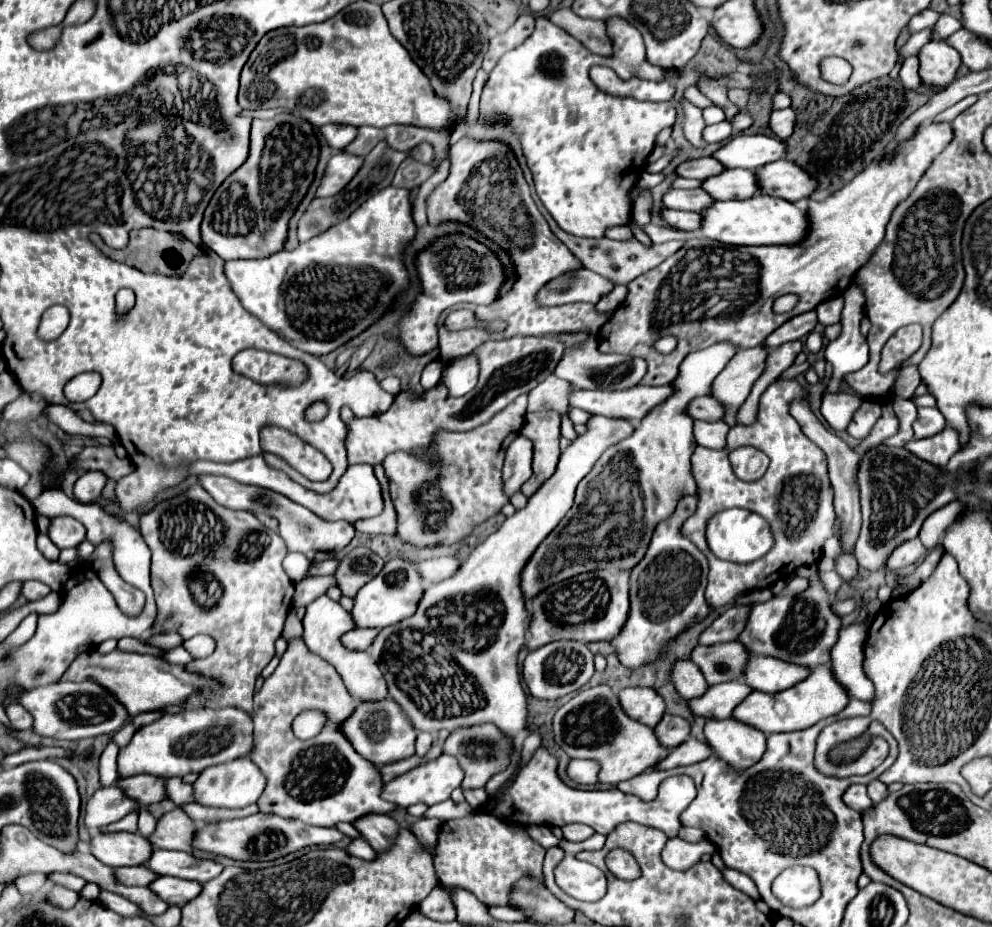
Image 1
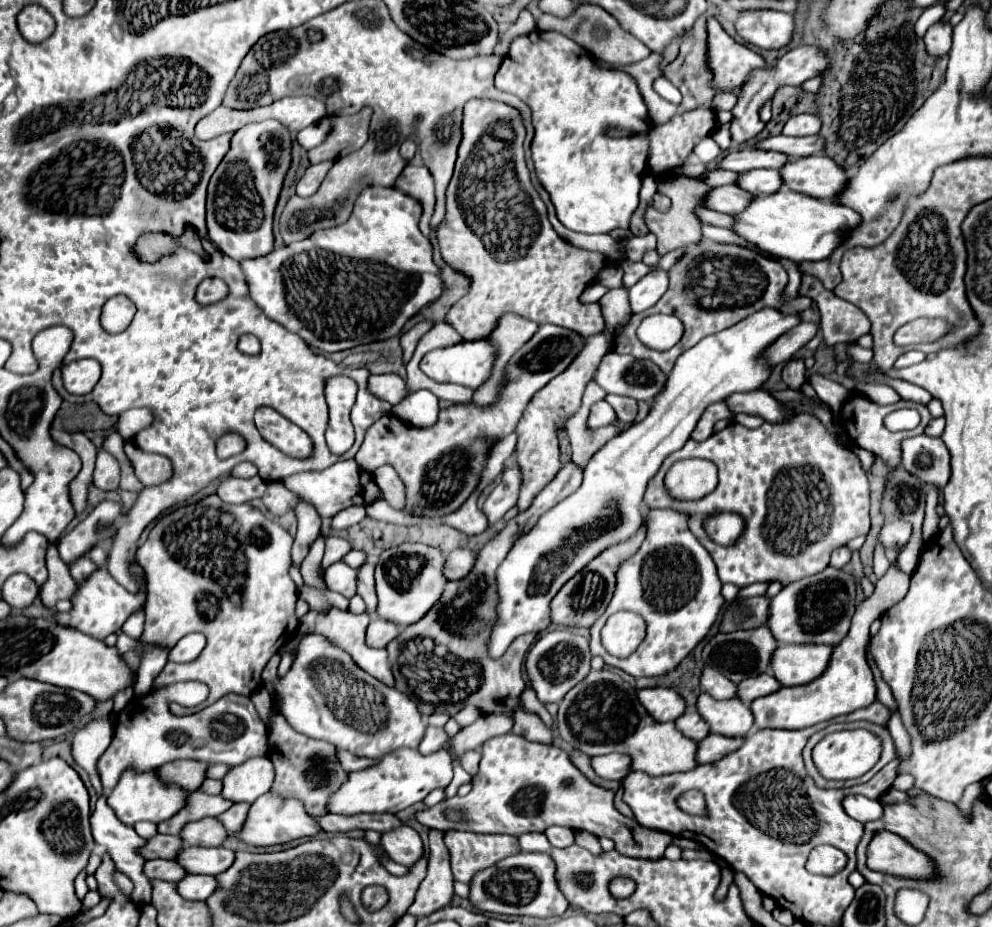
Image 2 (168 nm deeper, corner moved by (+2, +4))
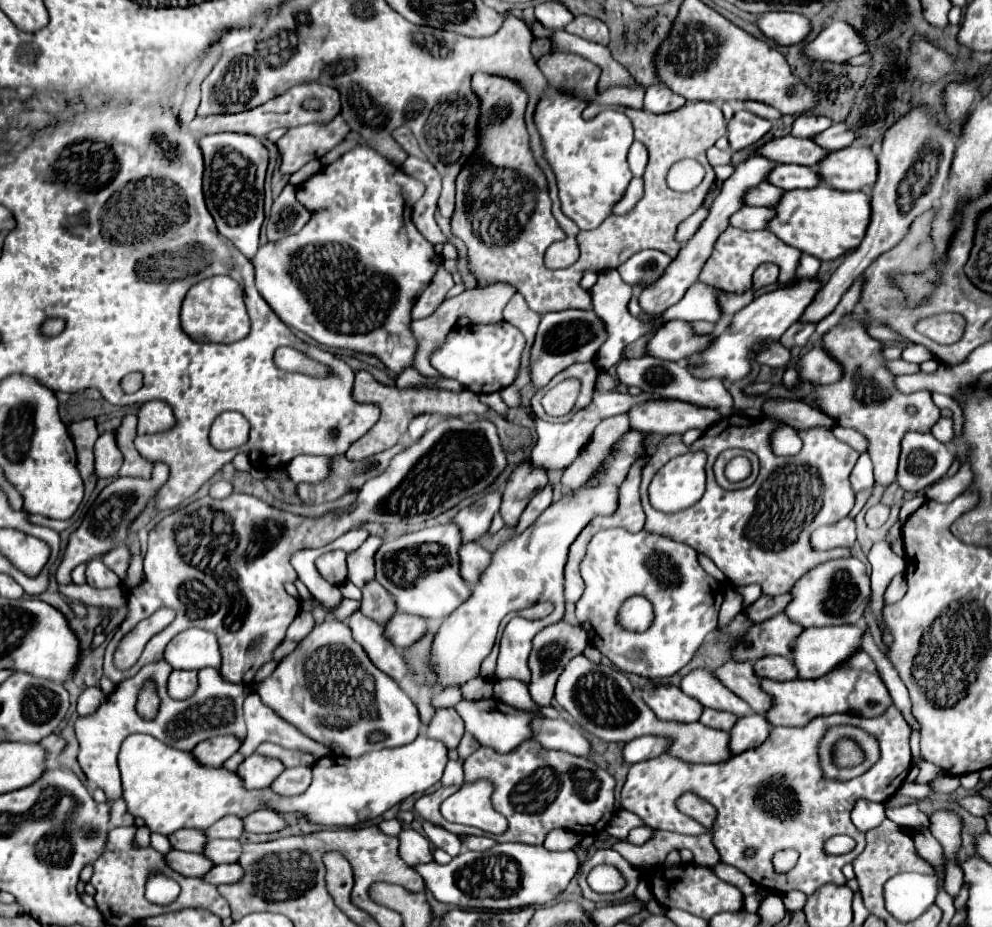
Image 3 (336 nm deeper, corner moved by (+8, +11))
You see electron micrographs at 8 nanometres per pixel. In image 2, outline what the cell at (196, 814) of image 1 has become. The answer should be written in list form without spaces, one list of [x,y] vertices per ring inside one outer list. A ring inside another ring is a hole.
[[[241,802],[241,804],[235,804],[233,808],[229,808],[225,814],[221,814],[221,822],[225,824],[225,828],[229,832],[239,832],[245,824],[245,816],[249,812],[249,804]]]

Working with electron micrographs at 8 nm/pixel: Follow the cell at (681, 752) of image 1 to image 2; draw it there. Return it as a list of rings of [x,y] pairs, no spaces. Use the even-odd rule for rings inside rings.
[[[709,734],[705,740],[699,742],[697,760],[701,764],[717,762],[717,760],[725,758],[729,752],[739,750],[741,744],[743,744],[743,738],[729,738],[729,736],[721,736],[721,734]]]

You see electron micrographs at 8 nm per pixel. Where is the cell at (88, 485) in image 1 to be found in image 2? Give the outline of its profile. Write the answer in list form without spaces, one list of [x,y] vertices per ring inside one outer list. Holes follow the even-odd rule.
[[[99,450],[97,454],[97,464],[95,464],[95,474],[93,474],[93,484],[99,490],[117,490],[119,488],[119,462],[105,450]]]

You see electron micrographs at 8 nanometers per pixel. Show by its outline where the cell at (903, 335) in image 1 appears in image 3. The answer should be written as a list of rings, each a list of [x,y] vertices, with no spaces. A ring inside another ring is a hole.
[[[939,313],[939,315],[919,319],[915,323],[915,329],[921,335],[925,335],[937,343],[955,343],[963,335],[965,319],[957,313]]]

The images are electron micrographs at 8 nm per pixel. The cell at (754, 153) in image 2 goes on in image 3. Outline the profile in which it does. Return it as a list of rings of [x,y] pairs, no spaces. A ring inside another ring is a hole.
[[[785,135],[779,139],[771,139],[765,145],[757,147],[755,155],[765,157],[773,163],[795,163],[795,165],[811,165],[813,167],[827,155],[827,151],[809,139]]]

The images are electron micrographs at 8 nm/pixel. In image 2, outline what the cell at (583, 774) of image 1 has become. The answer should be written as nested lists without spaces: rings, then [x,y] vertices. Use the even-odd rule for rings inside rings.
[[[609,754],[609,756],[597,756],[593,758],[593,768],[599,776],[607,780],[623,780],[629,772],[631,760],[625,754]]]

